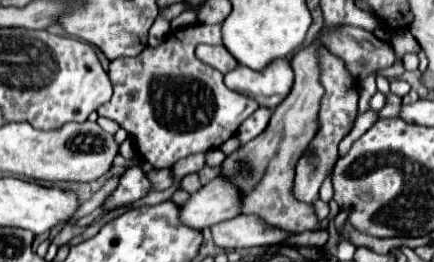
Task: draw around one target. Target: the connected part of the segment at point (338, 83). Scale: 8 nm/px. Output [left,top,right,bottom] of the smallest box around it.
[295,46,359,202]

